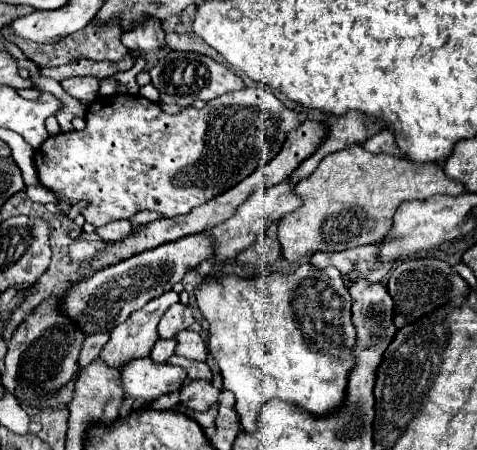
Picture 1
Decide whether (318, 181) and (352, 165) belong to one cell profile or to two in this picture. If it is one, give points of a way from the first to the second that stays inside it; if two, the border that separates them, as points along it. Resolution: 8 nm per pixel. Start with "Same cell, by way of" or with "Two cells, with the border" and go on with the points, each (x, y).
Same cell, by way of (324, 186)

